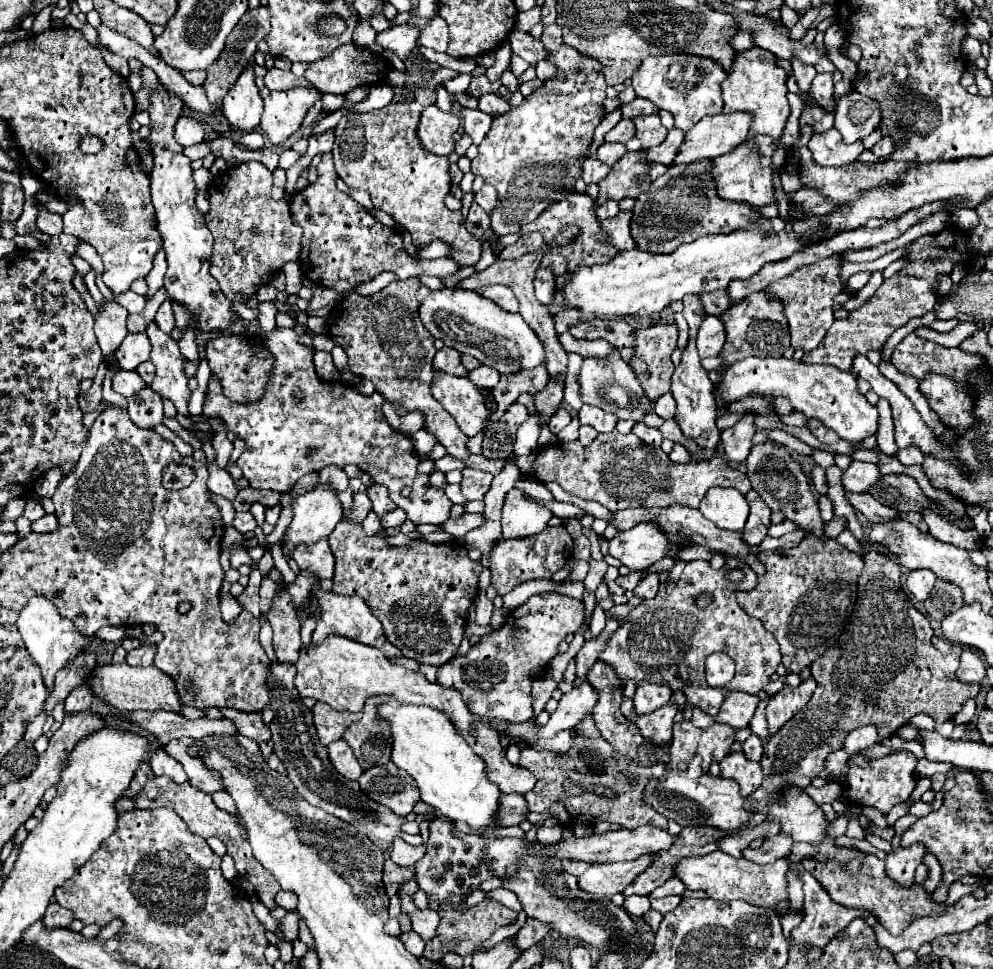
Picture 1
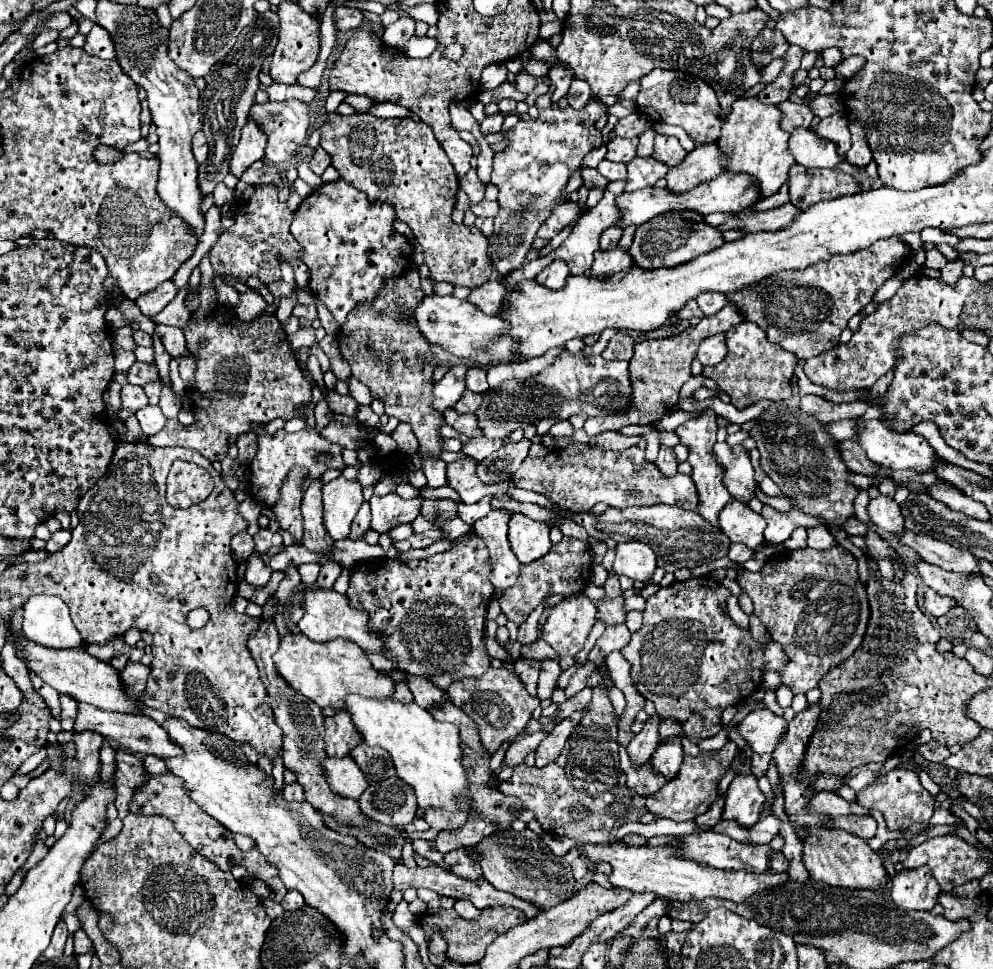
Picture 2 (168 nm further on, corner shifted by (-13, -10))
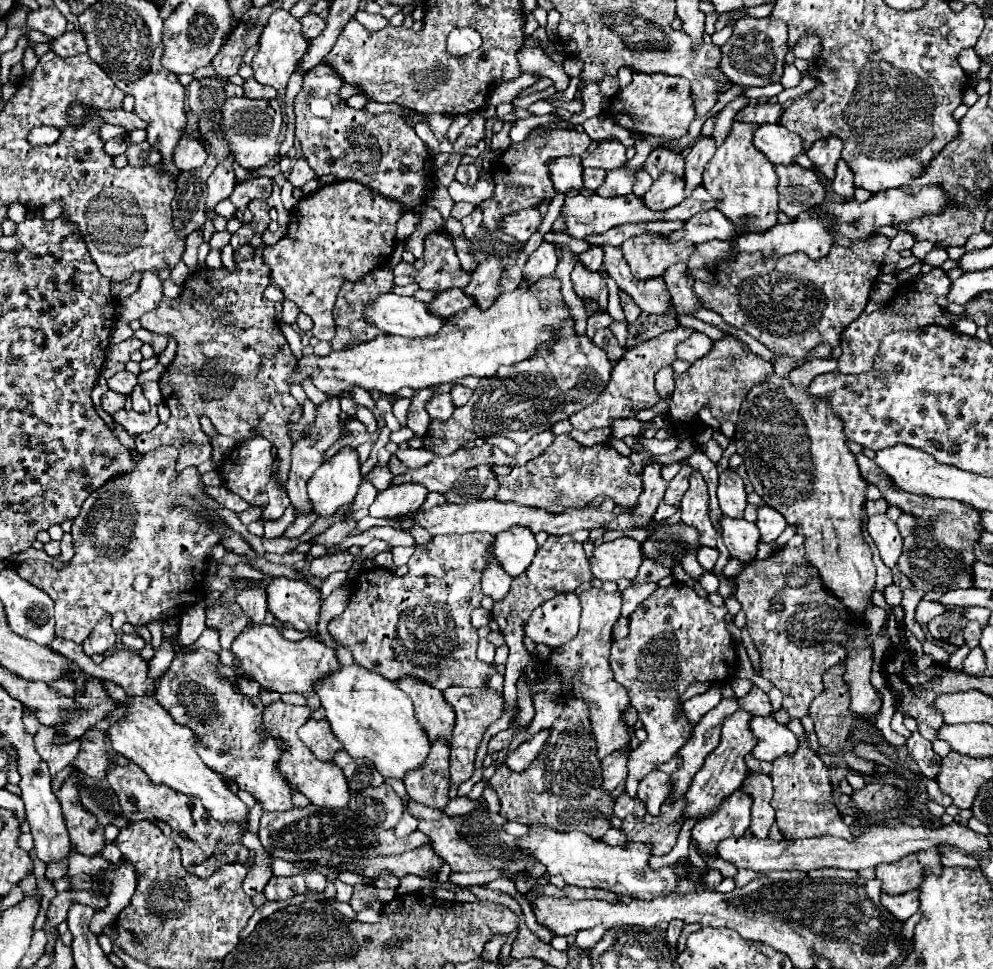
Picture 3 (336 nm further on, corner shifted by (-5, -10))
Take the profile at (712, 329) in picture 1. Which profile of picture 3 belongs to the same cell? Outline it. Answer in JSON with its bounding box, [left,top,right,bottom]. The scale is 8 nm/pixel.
[677,332,715,364]

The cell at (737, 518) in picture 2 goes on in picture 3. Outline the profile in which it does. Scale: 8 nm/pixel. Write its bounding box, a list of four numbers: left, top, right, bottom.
[721,516,759,562]

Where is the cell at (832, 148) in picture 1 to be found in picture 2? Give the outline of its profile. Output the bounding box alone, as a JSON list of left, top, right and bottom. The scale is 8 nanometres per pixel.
[787,128,845,168]

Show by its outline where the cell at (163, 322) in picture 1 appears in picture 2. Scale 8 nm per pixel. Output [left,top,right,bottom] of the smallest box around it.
[155,326,187,358]

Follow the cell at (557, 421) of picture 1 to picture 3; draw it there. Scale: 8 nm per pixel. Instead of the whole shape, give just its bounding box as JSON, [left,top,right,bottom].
[569,326,695,432]

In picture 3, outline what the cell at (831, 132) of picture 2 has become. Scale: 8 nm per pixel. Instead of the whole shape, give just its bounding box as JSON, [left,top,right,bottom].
[807,134,843,180]

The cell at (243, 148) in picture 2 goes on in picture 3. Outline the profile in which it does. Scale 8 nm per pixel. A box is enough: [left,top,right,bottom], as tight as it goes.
[207,154,235,208]

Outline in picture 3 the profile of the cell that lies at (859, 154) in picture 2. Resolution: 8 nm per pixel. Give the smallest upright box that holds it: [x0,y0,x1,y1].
[833,160,855,198]

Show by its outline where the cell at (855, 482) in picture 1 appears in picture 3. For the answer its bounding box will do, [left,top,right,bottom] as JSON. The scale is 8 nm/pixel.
[867,514,903,568]

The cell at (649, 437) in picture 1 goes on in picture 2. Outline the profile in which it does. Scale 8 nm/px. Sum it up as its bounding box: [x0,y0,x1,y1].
[655,446,677,476]

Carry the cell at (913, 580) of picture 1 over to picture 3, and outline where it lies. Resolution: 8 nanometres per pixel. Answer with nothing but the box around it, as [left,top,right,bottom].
[915,600,947,626]

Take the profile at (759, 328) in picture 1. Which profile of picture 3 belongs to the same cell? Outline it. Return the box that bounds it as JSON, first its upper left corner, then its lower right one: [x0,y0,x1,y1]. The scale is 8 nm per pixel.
[669,336,773,422]

